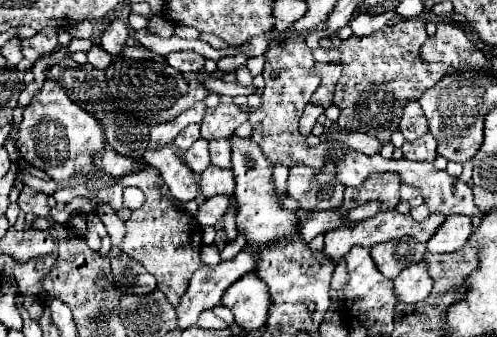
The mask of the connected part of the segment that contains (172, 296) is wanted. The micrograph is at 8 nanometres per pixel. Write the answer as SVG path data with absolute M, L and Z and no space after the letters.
M147 168L135 174L123 176L123 186L137 186L145 194L145 202L139 210L131 212L131 218L125 222L127 234L119 248L141 262L149 274L157 278L157 288L167 296L167 300L173 306L179 306L179 298L187 292L187 282L191 280L191 274L199 270L201 258L201 226L195 222L195 218L179 208L175 208L171 202L161 198L157 192L157 170Z

